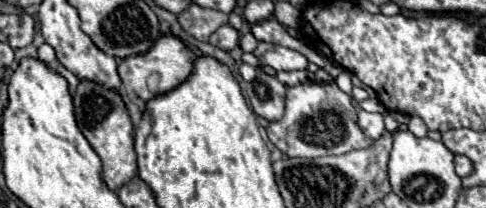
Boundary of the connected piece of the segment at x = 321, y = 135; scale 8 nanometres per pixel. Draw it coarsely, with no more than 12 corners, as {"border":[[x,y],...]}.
{"border":[[333,81],[287,87],[269,139],[289,157],[373,143]]}

